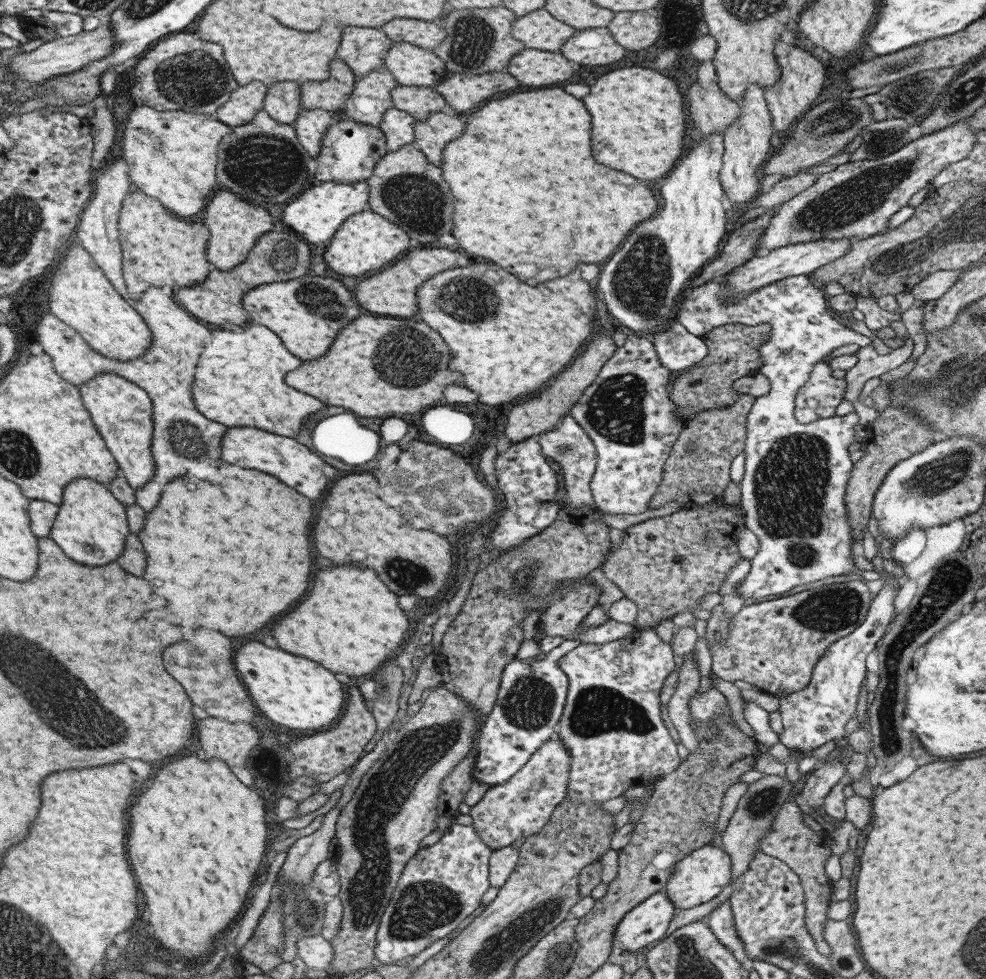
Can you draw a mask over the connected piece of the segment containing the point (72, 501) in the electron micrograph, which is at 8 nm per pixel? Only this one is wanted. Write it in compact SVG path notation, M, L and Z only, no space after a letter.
M80 477L64 487L49 537L72 560L90 567L105 565L116 561L124 551L129 533L126 518L125 506L116 500L105 484Z

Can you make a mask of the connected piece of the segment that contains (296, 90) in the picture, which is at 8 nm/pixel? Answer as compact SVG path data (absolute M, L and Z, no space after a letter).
M275 82L267 87L263 109L277 122L294 125L300 108L300 83Z

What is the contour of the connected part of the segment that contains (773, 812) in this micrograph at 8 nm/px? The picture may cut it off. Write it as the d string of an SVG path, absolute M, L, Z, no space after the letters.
M766 775L764 778L749 784L745 794L739 800L736 810L734 810L734 813L730 816L728 826L722 835L721 848L724 849L724 852L729 854L731 858L731 869L734 878L742 876L742 873L748 870L749 862L753 859L753 852L761 851L759 850L761 838L764 838L773 829L773 820L776 818L776 815L779 814L780 808L785 802L788 802L788 800L794 800L795 793L799 791L799 788L800 785L788 782L786 776Z

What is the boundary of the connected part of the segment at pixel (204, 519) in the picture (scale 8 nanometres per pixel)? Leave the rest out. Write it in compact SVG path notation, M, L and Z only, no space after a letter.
M224 460L218 462L224 480L220 484L210 484L210 482L202 482L202 480L186 480L186 478L176 478L172 480L160 494L160 502L152 512L146 512L146 520L144 520L144 528L140 530L137 537L140 538L144 552L146 554L146 568L144 568L144 578L148 580L148 584L152 586L152 590L162 596L166 600L166 612L174 614L174 622L180 624L180 628L186 630L196 630L198 626L204 628L212 628L218 630L226 636L246 636L246 634L254 634L262 628L266 628L276 616L280 616L282 612L286 612L288 608L292 608L302 596L304 592L310 588L310 566L312 566L312 558L310 558L310 530L304 526L310 526L312 518L314 518L314 506L312 500L308 500L306 496L294 492L292 488L288 488L286 484L282 484L280 480L276 480L274 476L268 476L264 472L256 472L256 470L248 470L248 468L240 468L240 466L232 466L226 464Z

